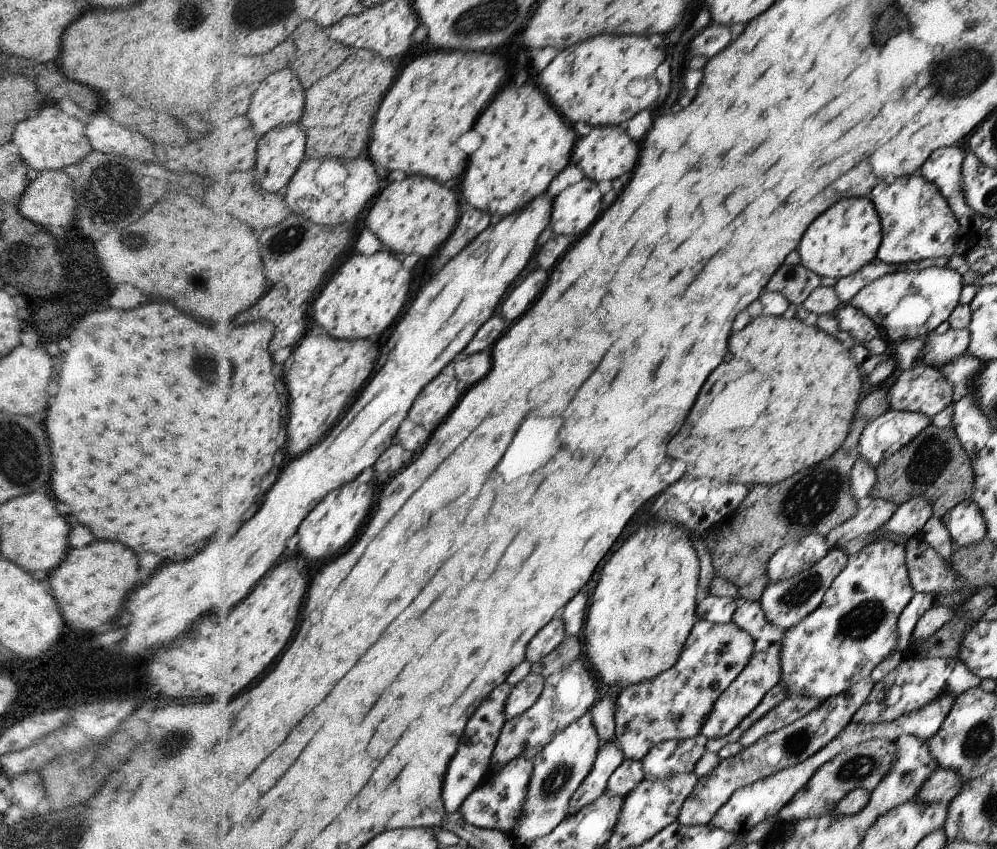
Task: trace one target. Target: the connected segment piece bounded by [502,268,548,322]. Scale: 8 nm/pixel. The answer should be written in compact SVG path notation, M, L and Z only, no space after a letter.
M538 268L532 274L528 274L520 284L514 286L514 290L508 294L510 298L506 298L506 302L502 302L502 316L508 322L518 320L530 308L530 304L536 300L538 282L540 282L540 292L542 292L546 288L546 280L548 280L546 270Z

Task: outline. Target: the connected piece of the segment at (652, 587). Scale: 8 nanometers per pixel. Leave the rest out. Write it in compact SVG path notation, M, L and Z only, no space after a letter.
M674 523L648 524L640 528L644 534L626 540L600 572L581 641L599 682L616 695L672 669L696 622L700 566L686 529Z

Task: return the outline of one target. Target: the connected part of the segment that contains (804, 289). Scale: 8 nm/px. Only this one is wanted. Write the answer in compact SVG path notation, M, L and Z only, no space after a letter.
M782 266L778 274L774 274L774 282L770 282L770 290L784 294L790 304L800 305L818 286L820 279L815 272L802 266Z

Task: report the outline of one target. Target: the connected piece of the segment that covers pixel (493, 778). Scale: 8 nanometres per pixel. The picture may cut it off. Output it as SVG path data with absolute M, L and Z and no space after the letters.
M524 757L513 759L498 773L488 770L479 787L466 797L466 802L461 808L466 822L481 829L492 829L503 833L512 831L522 816L532 771L533 761Z

